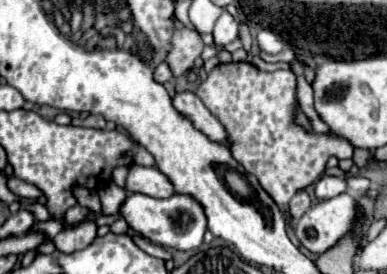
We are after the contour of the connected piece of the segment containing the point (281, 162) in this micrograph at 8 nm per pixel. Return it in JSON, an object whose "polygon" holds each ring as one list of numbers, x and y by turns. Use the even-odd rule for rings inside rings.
{"polygon":[[248,62,218,64,200,84,196,94,226,128,232,156,248,174,256,176,260,186,284,214,290,228,294,228,294,222,288,218,290,198,322,176,330,156,340,160,352,158,354,148,348,140,316,132,308,134,292,122,296,96,296,76,292,70,262,72]]}

